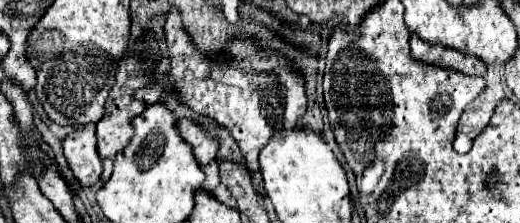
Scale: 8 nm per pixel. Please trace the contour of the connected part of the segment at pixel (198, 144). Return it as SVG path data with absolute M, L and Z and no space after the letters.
M178 119L176 123L178 131L180 131L180 137L192 147L192 153L194 157L198 159L198 165L204 167L208 165L214 157L216 157L216 151L218 151L218 143L214 139L210 139L202 127L198 127L194 121L190 119Z

